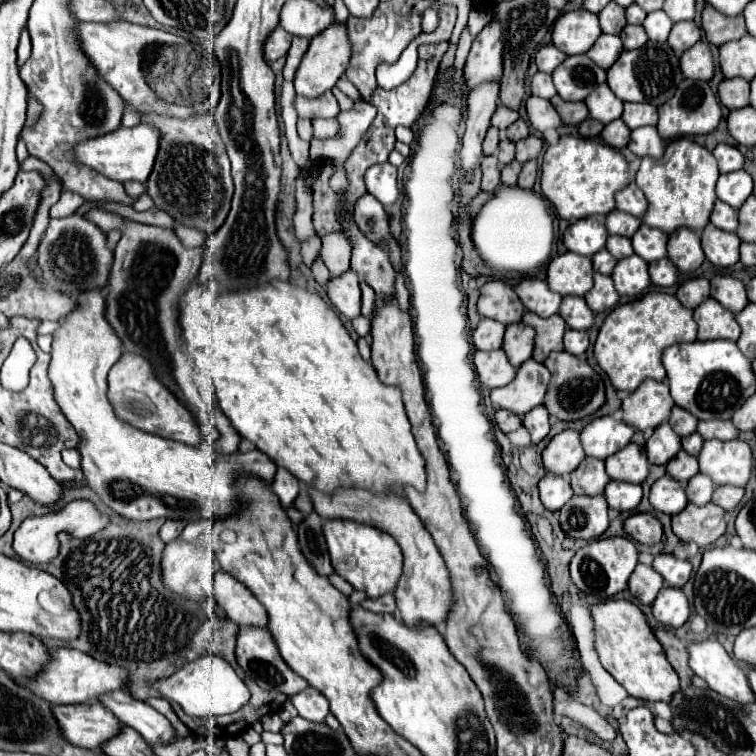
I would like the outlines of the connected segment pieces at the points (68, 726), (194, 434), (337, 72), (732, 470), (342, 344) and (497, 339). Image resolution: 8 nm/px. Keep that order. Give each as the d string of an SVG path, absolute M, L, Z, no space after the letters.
M98 701L80 705L52 705L62 737L76 747L96 749L120 729L120 721Z
M124 353L108 375L108 401L118 419L166 439L182 441L186 445L200 445L202 435L190 413L176 401L176 397L154 377L152 365L134 353Z
M330 25L318 37L310 40L308 51L294 77L296 95L314 99L314 97L320 97L322 93L330 91L336 85L336 81L340 79L340 75L346 71L348 61L350 61L350 43L348 43L346 25Z
M704 441L698 455L700 473L712 477L716 485L744 487L752 475L752 449L746 441Z
M210 279L208 283L200 285L194 283L192 287L186 289L186 293L182 293L180 301L180 329L182 329L182 337L184 337L184 349L188 351L188 357L194 363L194 369L198 373L208 373L212 377L212 383L216 387L216 397L218 397L218 405L222 409L222 413L230 419L232 427L248 441L252 441L256 445L258 451L266 453L278 467L288 469L296 479L300 479L306 485L314 485L316 489L324 491L324 493L332 493L338 485L342 487L366 487L366 489L374 489L376 493L382 493L388 485L394 489L402 489L406 485L414 485L416 489L424 489L426 487L426 473L424 473L424 459L416 447L414 435L410 431L410 421L404 413L404 403L400 397L398 387L388 387L384 383L378 381L378 375L374 371L374 367L370 363L366 363L360 353L356 343L352 341L352 337L348 335L348 331L344 329L344 325L340 323L338 313L324 303L322 297L318 297L316 293L292 285L290 281L268 281L262 285L254 285L250 289L238 289L238 291L226 291L220 289L218 281Z
M482 319L472 335L474 347L482 349L482 351L494 351L498 347L502 347L504 343L504 329L506 325L494 321L494 319Z

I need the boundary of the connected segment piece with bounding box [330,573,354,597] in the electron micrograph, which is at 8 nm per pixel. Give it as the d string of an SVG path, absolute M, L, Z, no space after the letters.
M336 573L330 577L330 583L332 583L332 585L334 585L334 587L344 595L344 597L350 597L350 593L354 591L352 585L350 585L346 579L342 579L340 575L336 575Z

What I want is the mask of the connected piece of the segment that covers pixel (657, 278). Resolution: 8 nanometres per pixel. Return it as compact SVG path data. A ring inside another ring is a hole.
M664 257L660 261L650 263L650 277L652 277L652 283L658 287L672 287L678 281L678 271L672 265L672 261Z

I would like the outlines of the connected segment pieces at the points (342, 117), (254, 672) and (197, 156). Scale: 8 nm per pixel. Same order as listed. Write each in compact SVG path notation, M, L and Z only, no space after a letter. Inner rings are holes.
M358 99L350 111L344 111L338 115L340 121L340 133L332 139L318 141L313 138L310 143L310 158L315 160L315 156L334 157L336 161L344 161L348 153L358 145L366 129L370 127L372 119L376 117L376 109L364 101Z
M246 625L240 627L238 637L236 637L236 659L238 659L238 665L244 669L244 673L252 677L258 683L258 687L266 691L274 689L290 697L308 687L308 683L284 663L284 659L278 653L278 647L274 645L270 631L264 627L246 627Z
M158 113L140 115L154 123L154 127L162 133L158 157L148 177L148 195L154 199L156 207L172 215L176 223L204 229L208 235L216 233L230 211L234 183L230 175L230 159L214 117L202 115L178 119Z

